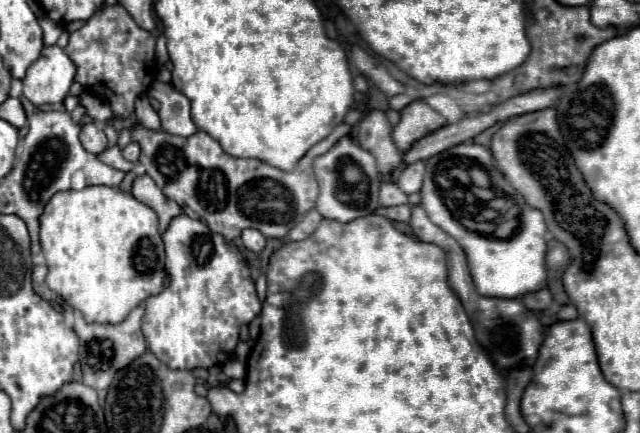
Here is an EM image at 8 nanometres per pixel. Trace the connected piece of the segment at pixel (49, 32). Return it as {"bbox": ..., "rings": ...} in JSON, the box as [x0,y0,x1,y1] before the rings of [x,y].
{"bbox":[39,17,63,45],"rings":[[[49,17],[39,19],[39,23],[41,23],[41,27],[43,27],[43,41],[45,41],[47,45],[55,45],[57,39],[59,39],[59,35],[61,35],[61,31],[63,31],[61,25],[55,23],[55,21],[51,21]]]}

